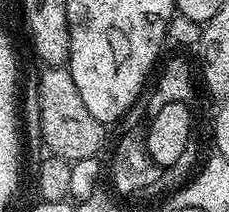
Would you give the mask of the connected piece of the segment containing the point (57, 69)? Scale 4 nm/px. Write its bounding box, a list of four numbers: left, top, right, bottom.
[38,66,107,164]

